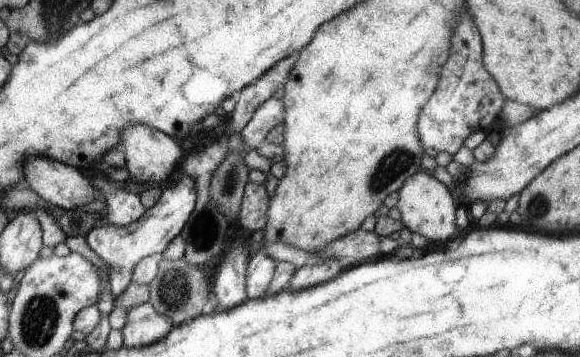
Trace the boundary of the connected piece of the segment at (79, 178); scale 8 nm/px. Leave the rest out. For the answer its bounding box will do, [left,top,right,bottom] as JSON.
[24,157,98,211]

